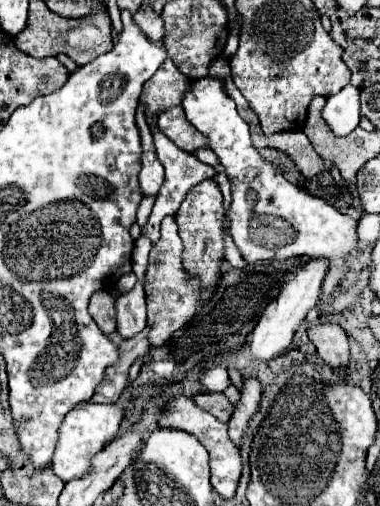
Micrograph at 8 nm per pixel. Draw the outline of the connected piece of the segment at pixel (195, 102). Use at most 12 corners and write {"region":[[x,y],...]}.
{"region":[[221,81],[181,105],[231,181],[229,233],[249,265],[333,263],[357,221],[261,157]]}

